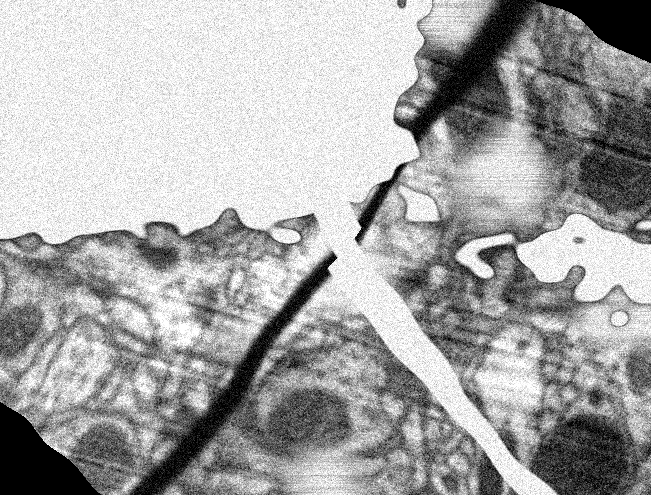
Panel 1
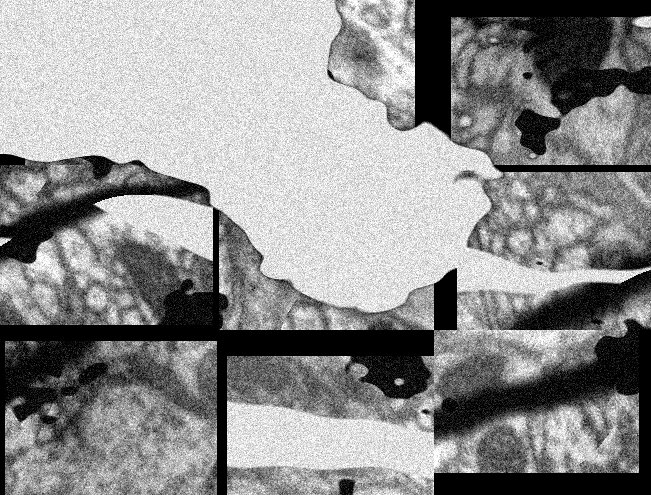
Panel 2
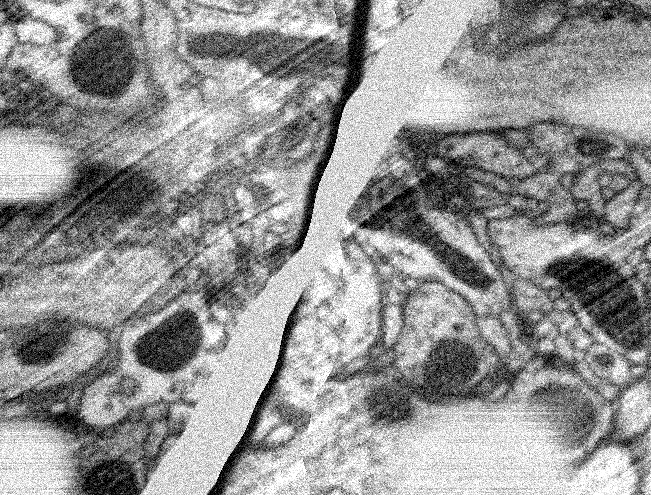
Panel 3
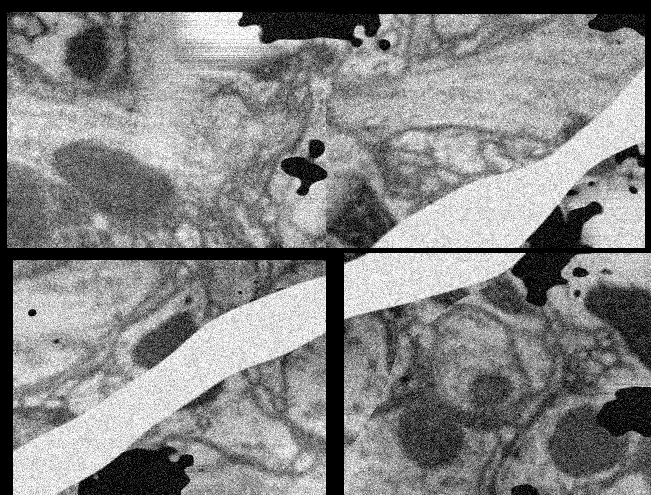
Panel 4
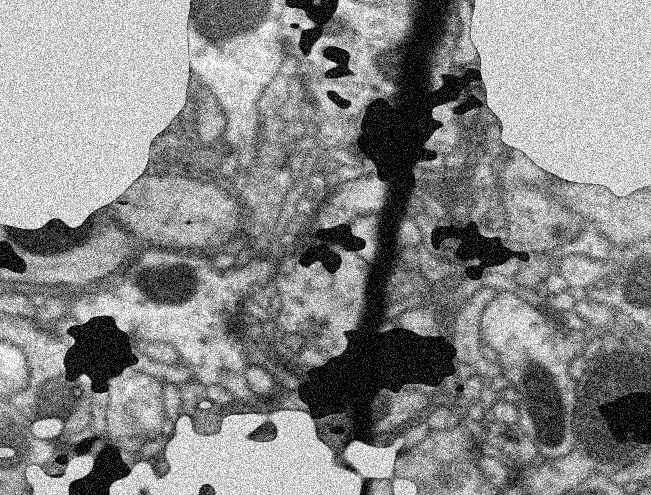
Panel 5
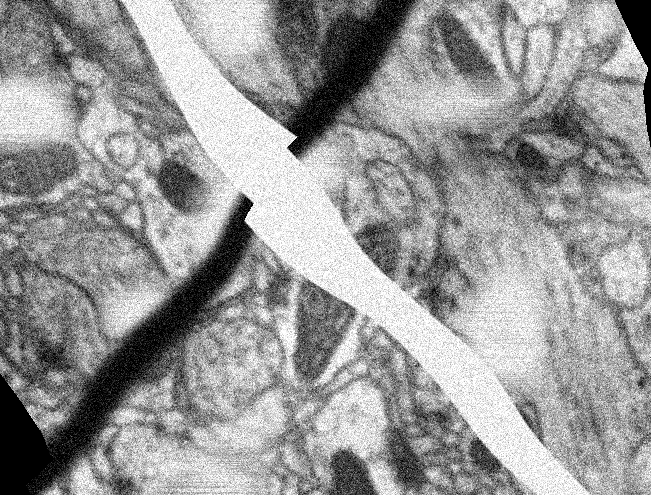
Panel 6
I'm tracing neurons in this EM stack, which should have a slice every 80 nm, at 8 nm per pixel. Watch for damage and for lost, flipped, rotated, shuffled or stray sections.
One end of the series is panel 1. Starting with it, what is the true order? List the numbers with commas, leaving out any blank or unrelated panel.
1, 5, 2, 3, 4, 6

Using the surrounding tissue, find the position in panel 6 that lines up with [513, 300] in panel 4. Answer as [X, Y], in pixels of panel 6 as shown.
[306, 382]

